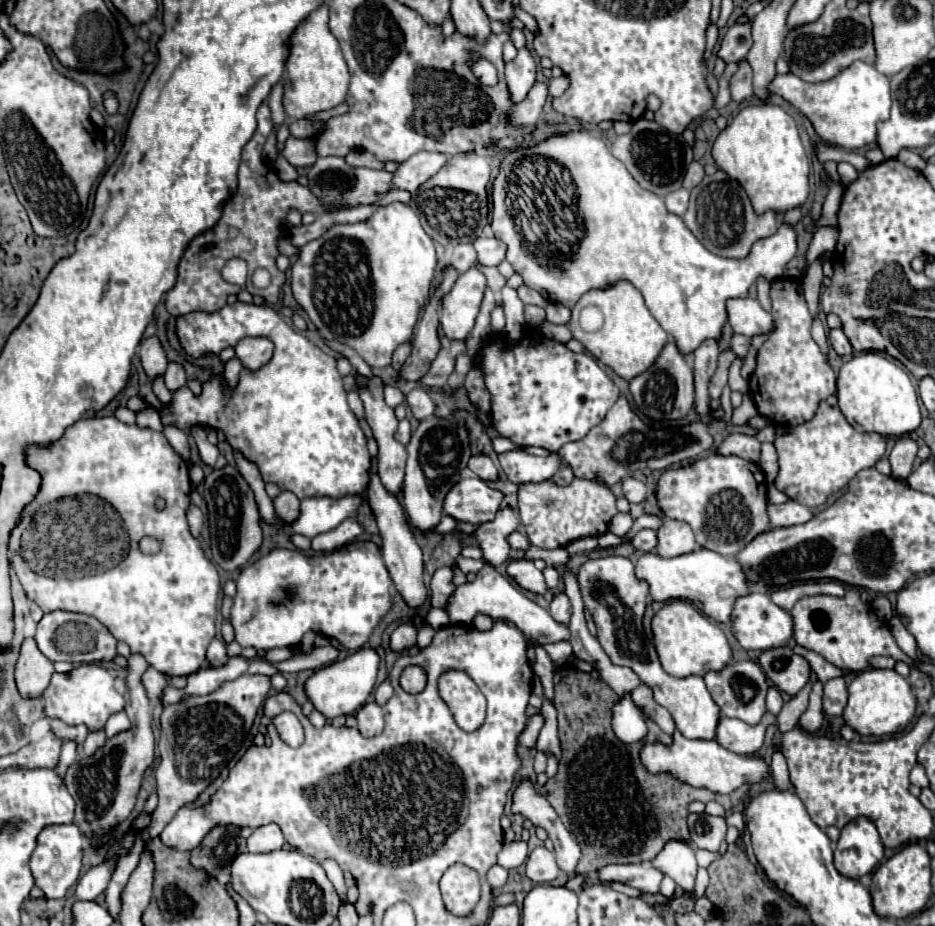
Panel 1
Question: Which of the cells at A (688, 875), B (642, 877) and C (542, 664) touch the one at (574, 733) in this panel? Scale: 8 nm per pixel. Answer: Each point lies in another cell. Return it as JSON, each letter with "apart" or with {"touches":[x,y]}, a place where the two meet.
{"A":{"touches":[667,842]},"B":{"touches":[624,863]},"C":{"touches":[553,684]}}

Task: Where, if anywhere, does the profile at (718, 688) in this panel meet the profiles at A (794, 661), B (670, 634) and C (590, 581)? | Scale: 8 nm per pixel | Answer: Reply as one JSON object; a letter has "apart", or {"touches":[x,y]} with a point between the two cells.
{"A":{"touches":[764,673]},"B":{"touches":[717,670]},"C":{"touches":[711,696]}}

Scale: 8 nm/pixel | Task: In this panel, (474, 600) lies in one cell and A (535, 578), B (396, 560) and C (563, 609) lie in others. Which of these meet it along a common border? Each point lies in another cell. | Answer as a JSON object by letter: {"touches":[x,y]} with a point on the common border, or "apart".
{"A":{"touches":[513,581]},"B":"apart","C":{"touches":[555,618]}}

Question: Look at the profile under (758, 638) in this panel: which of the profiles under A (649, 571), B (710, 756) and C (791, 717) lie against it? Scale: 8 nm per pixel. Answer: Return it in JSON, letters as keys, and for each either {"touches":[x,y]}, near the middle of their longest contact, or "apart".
{"A":{"touches":[735,603]},"B":"apart","C":"apart"}

